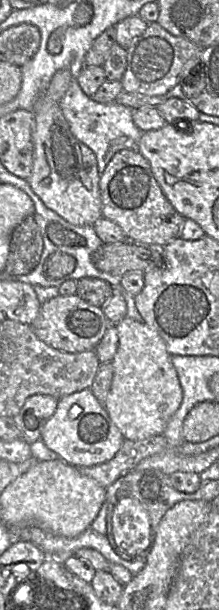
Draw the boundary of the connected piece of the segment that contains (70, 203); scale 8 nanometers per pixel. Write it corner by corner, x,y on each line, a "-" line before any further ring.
44,94
34,105
33,168
27,179
45,206
67,222
77,226
93,226
102,217
99,188
101,174
93,151
71,132
59,103
44,101

